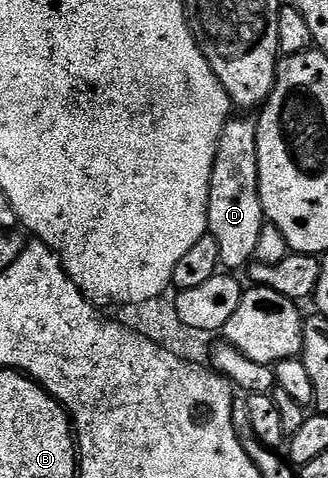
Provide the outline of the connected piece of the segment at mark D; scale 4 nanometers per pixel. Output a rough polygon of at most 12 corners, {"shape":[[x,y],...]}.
{"shape":[[227,120],[207,230],[228,272],[255,258],[265,216],[256,120]]}

